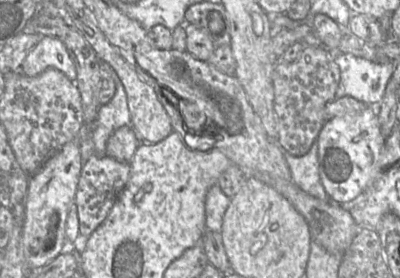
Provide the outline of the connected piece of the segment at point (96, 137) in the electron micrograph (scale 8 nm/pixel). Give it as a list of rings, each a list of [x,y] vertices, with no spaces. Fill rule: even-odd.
[[[103,62],[104,77],[114,80],[116,92],[107,104],[100,106],[95,122],[85,127],[84,133],[79,137],[82,167],[91,155],[105,156],[107,141],[111,134],[122,126],[132,124],[124,85],[116,71]]]

